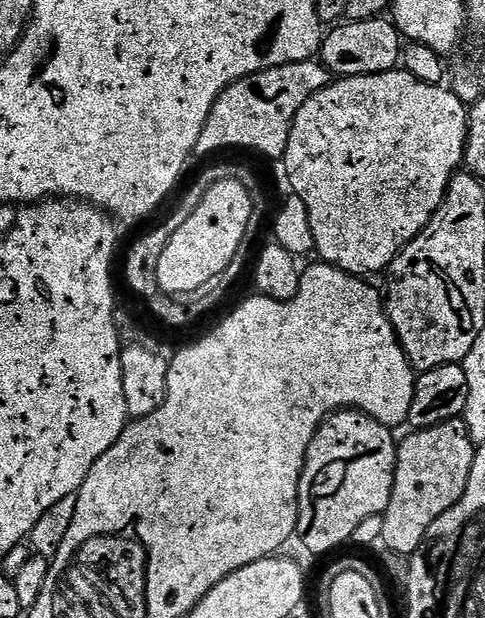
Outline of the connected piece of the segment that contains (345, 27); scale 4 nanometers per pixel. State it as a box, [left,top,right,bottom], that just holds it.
[318,17,402,76]

